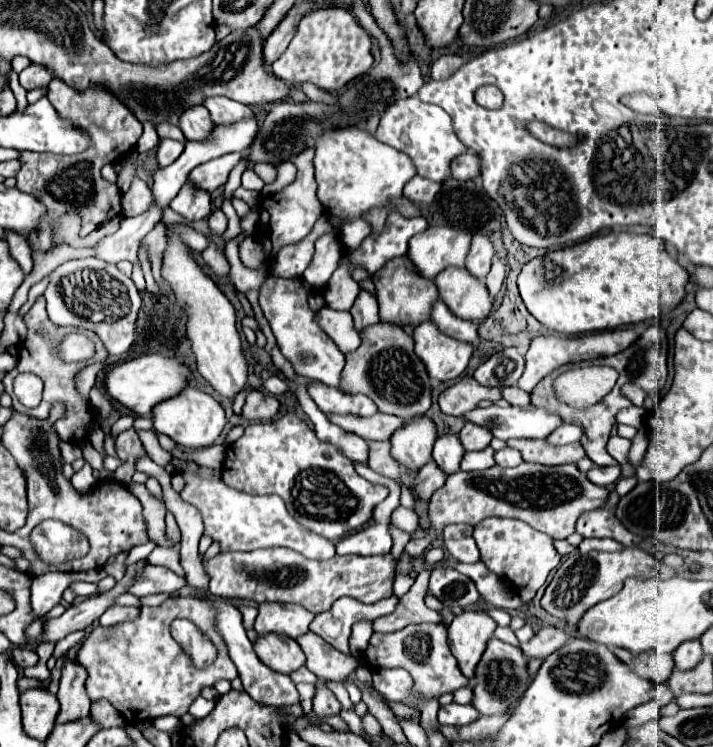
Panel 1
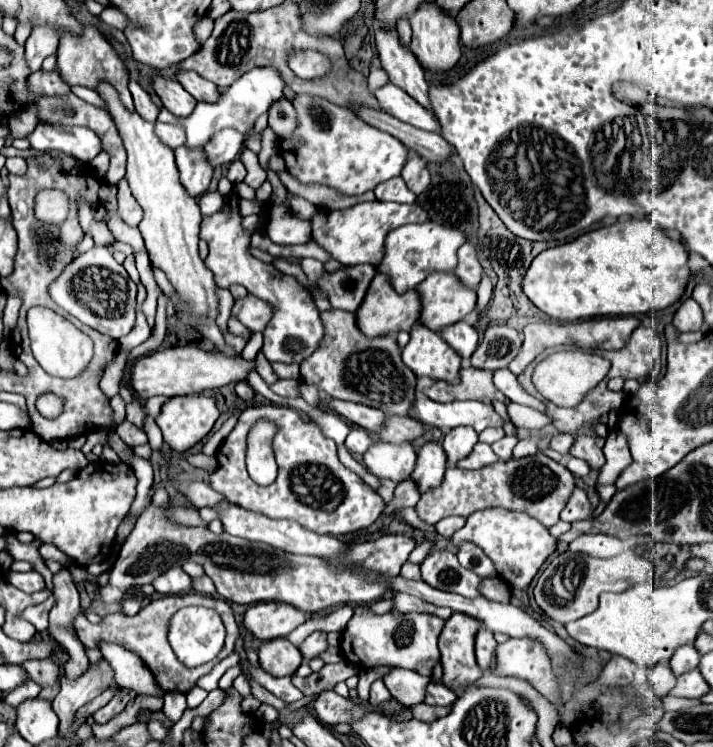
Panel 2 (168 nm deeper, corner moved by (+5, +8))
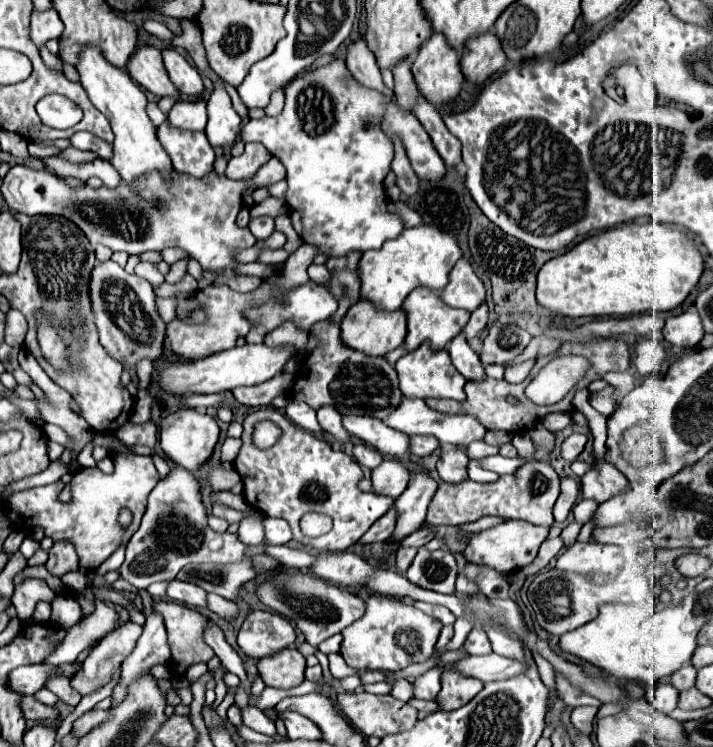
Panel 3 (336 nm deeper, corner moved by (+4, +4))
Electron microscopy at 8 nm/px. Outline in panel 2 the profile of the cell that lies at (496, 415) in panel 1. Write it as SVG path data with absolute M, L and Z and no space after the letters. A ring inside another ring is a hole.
M417 392L411 416L427 426L441 428L443 432L455 426L473 426L477 432L483 432L485 428L505 426L505 418L497 414L495 408L485 402L465 400L465 402L439 404L429 400L423 392Z

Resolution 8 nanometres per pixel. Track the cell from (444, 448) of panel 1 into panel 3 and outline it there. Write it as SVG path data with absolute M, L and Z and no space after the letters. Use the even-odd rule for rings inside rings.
M420 472L414 476L410 486L396 498L396 528L390 536L392 542L400 542L412 532L416 532L426 522L426 510L428 504L438 488L438 482L426 474Z

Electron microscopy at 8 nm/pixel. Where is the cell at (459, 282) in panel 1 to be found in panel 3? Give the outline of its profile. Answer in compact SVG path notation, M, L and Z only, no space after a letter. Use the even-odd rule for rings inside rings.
M428 288L412 290L412 294L408 294L408 298L404 300L402 308L404 308L406 320L408 320L408 334L406 334L406 340L404 340L406 352L416 350L424 342L428 342L430 350L446 348L448 342L462 332L462 328L466 326L466 322L470 318L470 314L466 310L454 310L450 306L444 306L444 302L440 302L440 298Z

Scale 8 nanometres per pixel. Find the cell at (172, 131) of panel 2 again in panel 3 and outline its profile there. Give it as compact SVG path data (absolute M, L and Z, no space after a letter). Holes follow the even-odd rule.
M178 100L170 114L168 120L172 126L184 128L184 130L204 130L208 116L206 116L206 100Z

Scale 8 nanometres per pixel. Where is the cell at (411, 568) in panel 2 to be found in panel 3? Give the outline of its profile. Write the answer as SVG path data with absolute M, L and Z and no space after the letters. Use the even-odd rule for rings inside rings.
M402 547L396 552L396 565L400 572L405 573L409 568L417 549L413 547Z

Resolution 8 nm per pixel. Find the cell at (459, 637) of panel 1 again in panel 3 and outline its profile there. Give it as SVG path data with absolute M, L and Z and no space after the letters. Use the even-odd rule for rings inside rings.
M446 670L442 676L442 690L438 692L436 702L440 704L440 710L456 710L472 700L482 690L482 686L484 684L480 680L466 678L456 670Z

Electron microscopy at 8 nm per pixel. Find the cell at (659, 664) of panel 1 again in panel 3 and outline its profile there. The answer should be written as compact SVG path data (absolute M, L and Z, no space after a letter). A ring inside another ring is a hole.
M658 682L656 684L656 696L648 698L648 700L654 706L654 710L658 710L662 714L670 714L678 704L678 690L668 682Z

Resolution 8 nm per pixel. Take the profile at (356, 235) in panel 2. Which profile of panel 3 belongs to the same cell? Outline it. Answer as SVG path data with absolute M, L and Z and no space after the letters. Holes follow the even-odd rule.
M336 58L326 66L304 70L300 76L296 76L284 88L284 108L278 116L264 116L258 120L250 118L240 130L240 138L244 142L264 144L268 152L280 158L280 162L286 166L286 202L292 210L292 226L304 242L328 250L330 256L344 256L352 250L366 252L372 248L380 248L386 240L396 238L404 230L400 216L388 212L388 201L385 201L386 195L382 189L382 182L390 172L390 162L394 158L392 140L380 128L380 120L384 118L384 110L388 104L388 96L356 82L354 76L348 72L344 60Z

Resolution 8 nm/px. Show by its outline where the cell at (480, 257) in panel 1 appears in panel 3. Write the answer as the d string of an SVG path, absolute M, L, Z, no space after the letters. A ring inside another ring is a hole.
M460 258L452 268L450 282L440 292L440 298L452 308L464 308L468 312L474 312L486 302L486 288L466 258Z

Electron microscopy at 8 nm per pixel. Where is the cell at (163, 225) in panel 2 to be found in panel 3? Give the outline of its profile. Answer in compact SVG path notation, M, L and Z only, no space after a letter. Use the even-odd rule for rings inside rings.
M84 46L80 50L76 70L80 74L80 84L86 90L90 102L112 124L116 140L114 140L114 158L110 160L110 164L118 170L124 182L134 184L136 178L148 170L160 170L168 178L172 170L172 162L156 138L156 126L146 116L146 102L148 102L146 94L132 82L128 72L106 62L98 46Z

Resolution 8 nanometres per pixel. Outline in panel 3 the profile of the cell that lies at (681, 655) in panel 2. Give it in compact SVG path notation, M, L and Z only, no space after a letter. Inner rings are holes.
M692 664L682 666L676 674L672 674L672 676L670 676L670 684L672 684L678 692L684 692L684 690L692 688L692 686L694 686L694 682L696 682L696 670L694 670L694 666L692 666Z

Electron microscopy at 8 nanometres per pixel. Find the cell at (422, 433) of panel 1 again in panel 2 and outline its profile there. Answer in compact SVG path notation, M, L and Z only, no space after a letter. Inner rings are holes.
M375 442L365 454L365 466L375 474L377 478L389 478L393 482L401 482L403 478L409 478L415 468L415 448L411 442Z

